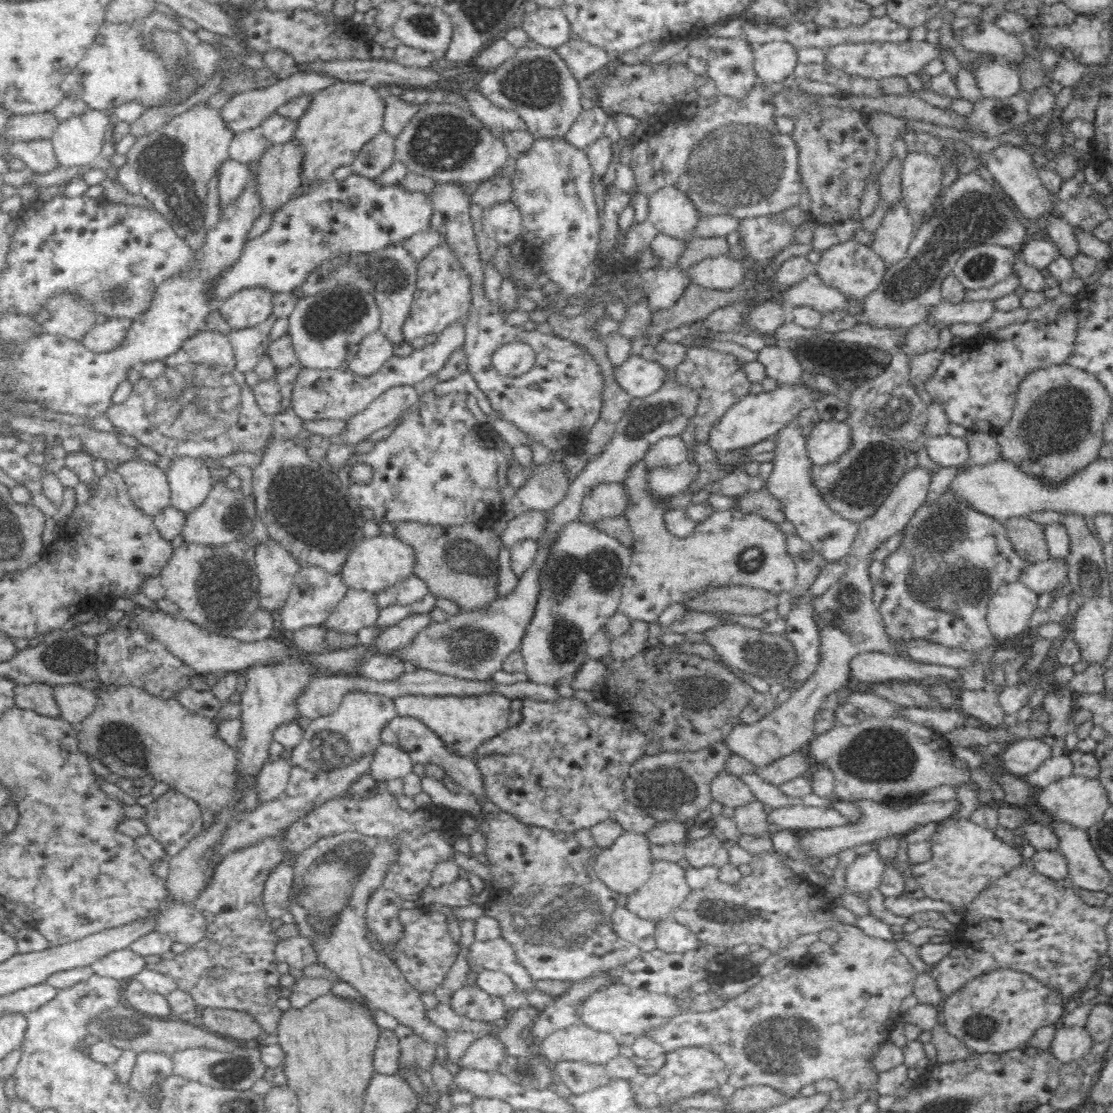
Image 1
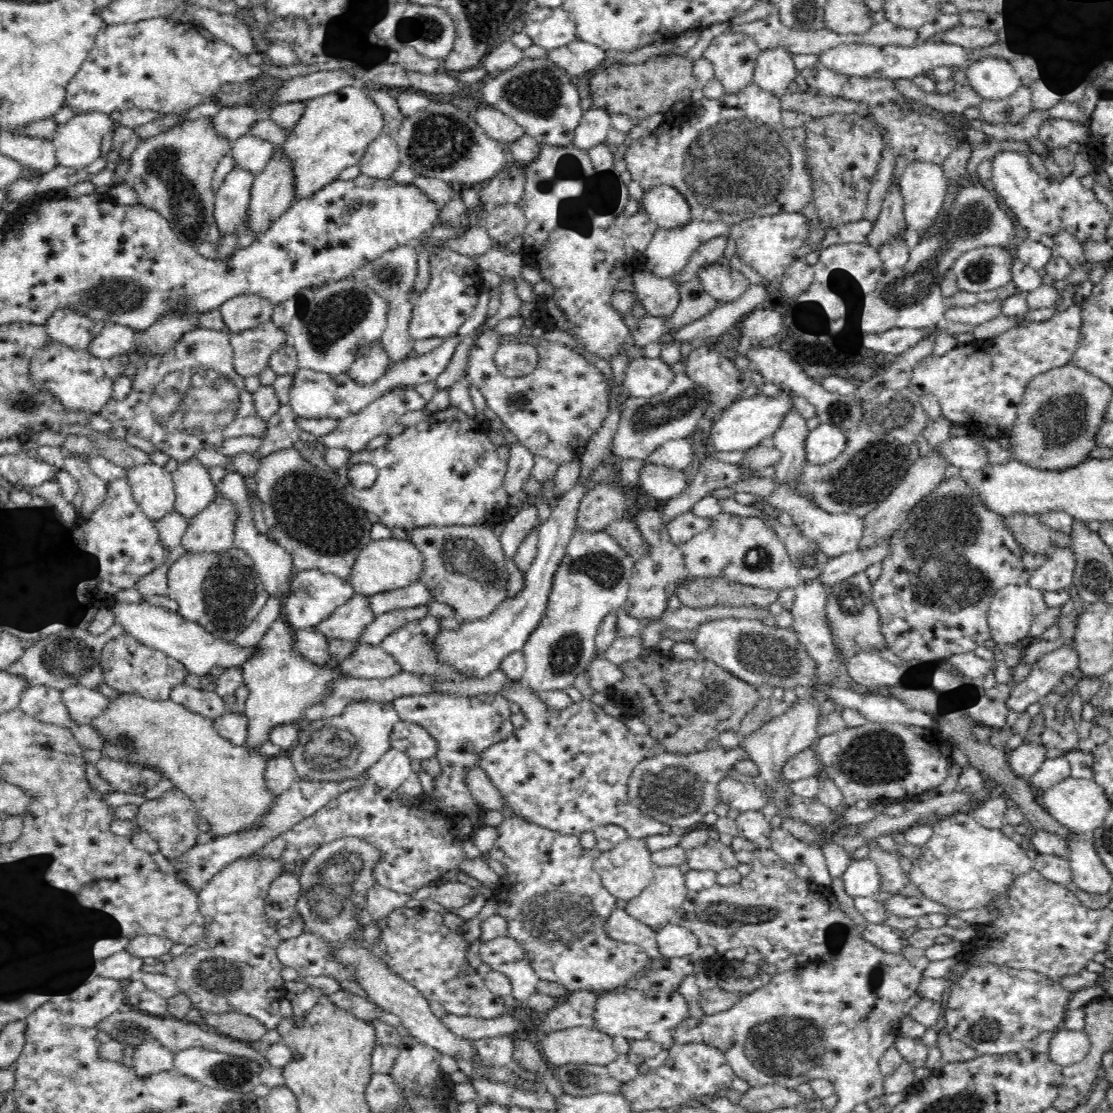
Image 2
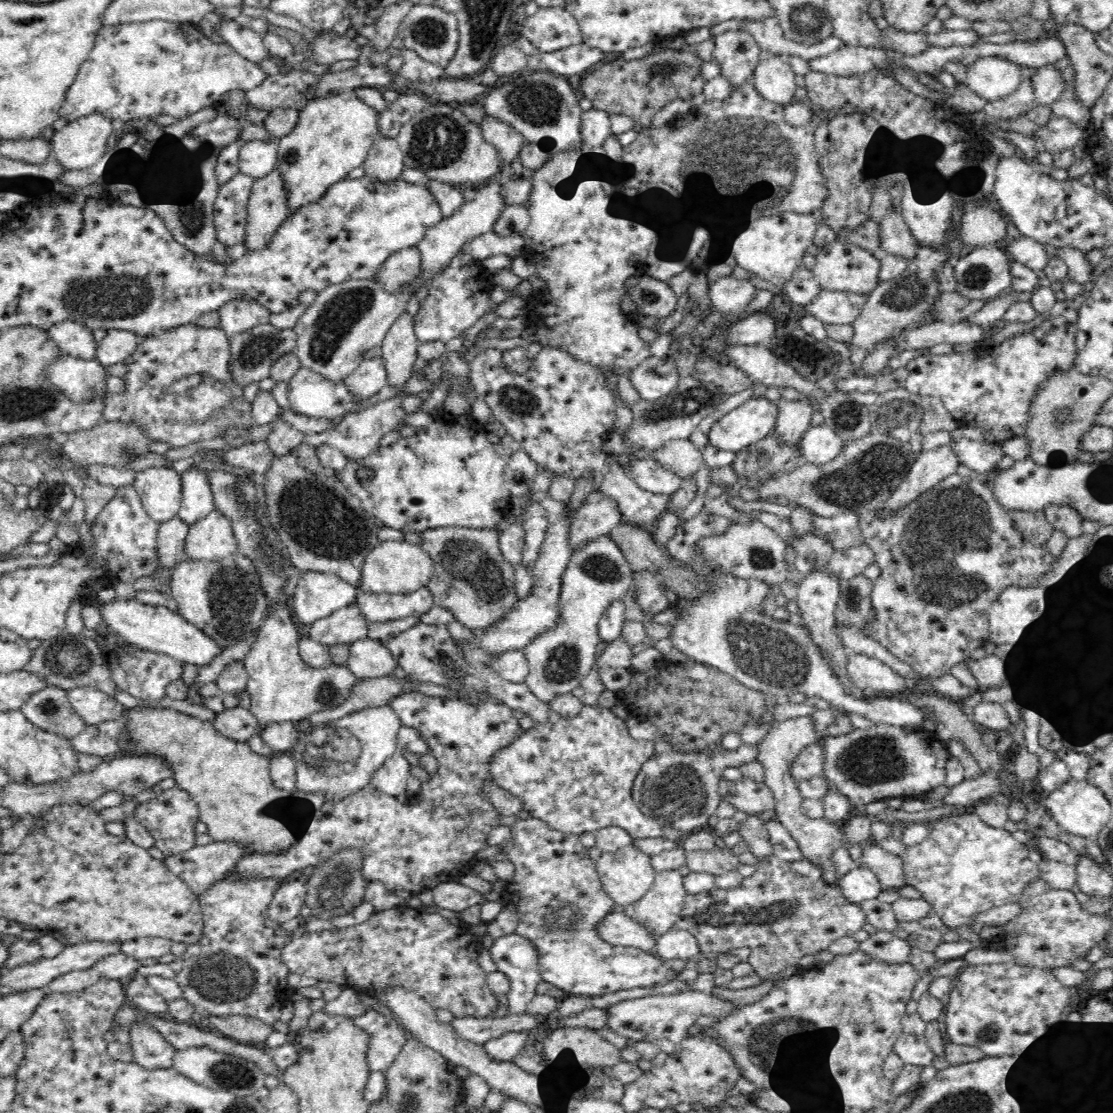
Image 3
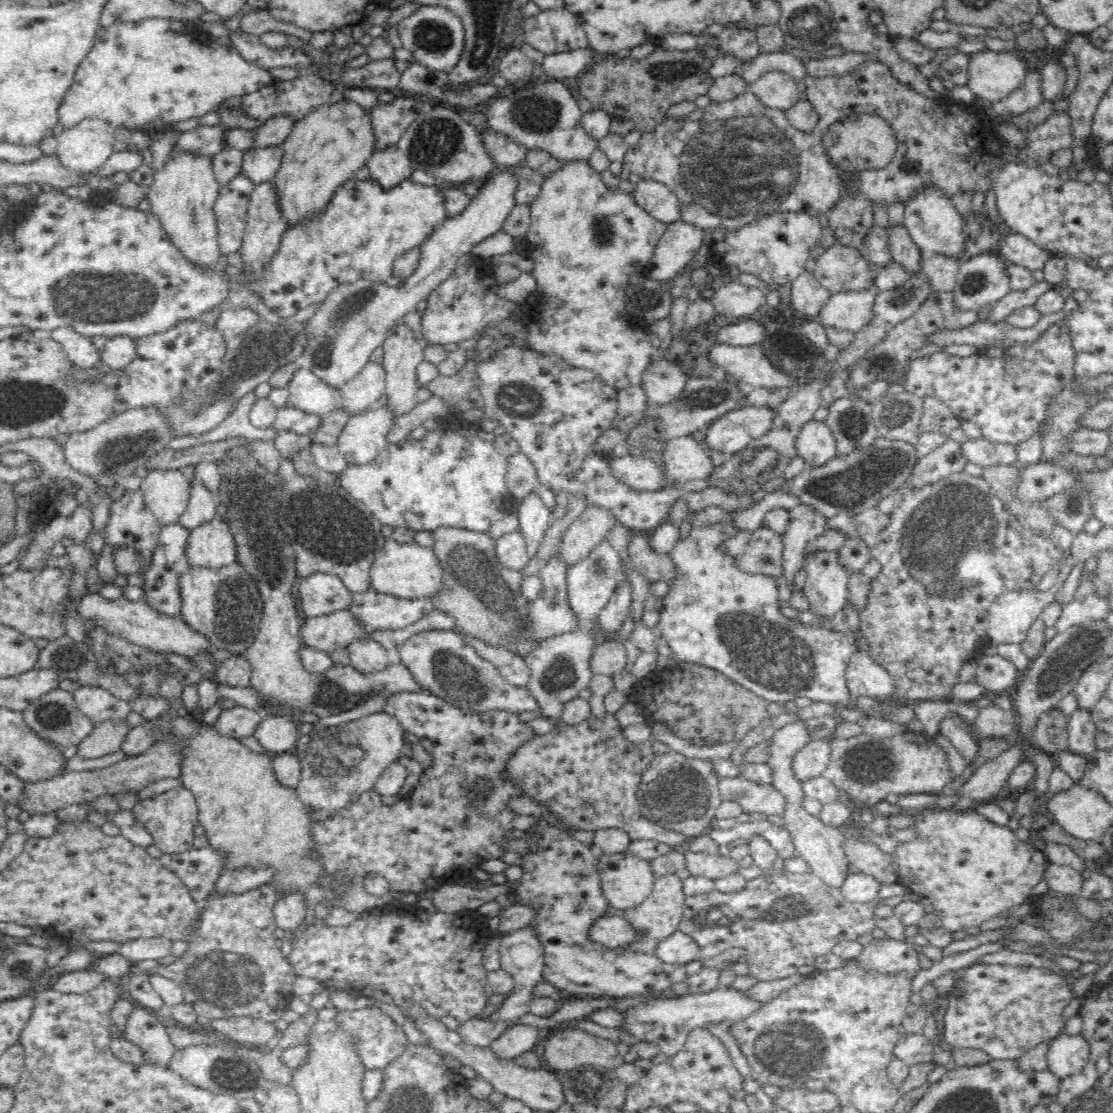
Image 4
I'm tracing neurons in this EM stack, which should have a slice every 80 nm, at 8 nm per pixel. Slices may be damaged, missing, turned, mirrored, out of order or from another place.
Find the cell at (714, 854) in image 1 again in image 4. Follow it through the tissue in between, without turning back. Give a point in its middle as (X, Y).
(713, 867)

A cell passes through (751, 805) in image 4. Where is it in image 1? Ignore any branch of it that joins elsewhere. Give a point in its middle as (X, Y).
(731, 791)

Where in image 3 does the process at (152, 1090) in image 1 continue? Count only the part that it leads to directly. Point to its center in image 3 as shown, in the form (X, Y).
(150, 1049)

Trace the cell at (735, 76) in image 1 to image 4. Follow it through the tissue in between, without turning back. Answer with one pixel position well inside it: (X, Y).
(741, 43)

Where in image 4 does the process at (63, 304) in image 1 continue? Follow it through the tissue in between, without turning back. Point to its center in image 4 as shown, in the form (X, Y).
(82, 351)

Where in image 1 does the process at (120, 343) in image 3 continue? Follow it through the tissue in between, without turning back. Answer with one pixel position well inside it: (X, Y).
(104, 337)

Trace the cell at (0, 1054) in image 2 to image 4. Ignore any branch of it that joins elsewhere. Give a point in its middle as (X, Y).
(10, 1066)

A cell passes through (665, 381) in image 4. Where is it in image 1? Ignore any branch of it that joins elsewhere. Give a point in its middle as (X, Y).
(640, 378)

